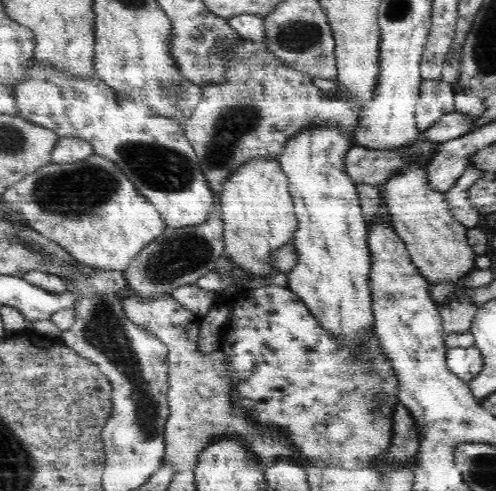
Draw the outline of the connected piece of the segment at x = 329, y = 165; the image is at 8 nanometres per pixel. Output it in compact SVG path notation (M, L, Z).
M340 125L305 126L284 145L278 161L289 180L298 222L291 240L298 261L287 273L286 287L300 297L326 333L351 350L360 365L372 365L366 340L372 338L375 324L369 284L372 256L368 249L368 225L356 192L357 184L344 169L346 152L354 147L350 135Z

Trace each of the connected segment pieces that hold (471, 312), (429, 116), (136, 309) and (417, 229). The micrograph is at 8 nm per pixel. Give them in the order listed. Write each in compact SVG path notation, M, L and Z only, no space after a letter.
M466 295L458 297L457 301L454 301L454 297L452 297L448 304L438 307L444 337L448 334L469 332L470 323L474 320L474 316L479 309L472 303L472 299L468 299Z
M424 80L420 84L420 98L414 110L416 127L422 134L420 141L428 141L423 132L430 128L447 112L454 112L454 96L458 90L450 83L438 80Z
M163 296L152 300L123 300L122 309L126 317L144 327L146 331L168 346L168 407L170 416L164 428L163 462L172 469L174 475L180 471L196 468L199 454L220 436L238 435L244 439L246 447L258 455L258 463L266 470L276 458L286 456L290 460L302 462L298 455L298 447L294 447L292 439L286 437L282 429L260 425L252 419L252 415L238 405L232 405L234 399L234 383L228 371L228 356L220 350L205 356L199 350L201 317L184 308L175 298Z
M414 160L398 174L378 185L380 196L386 201L391 214L392 227L407 246L412 263L428 283L456 283L477 269L474 264L477 255L467 240L467 227L452 217L445 193L431 189L427 179L426 164Z

